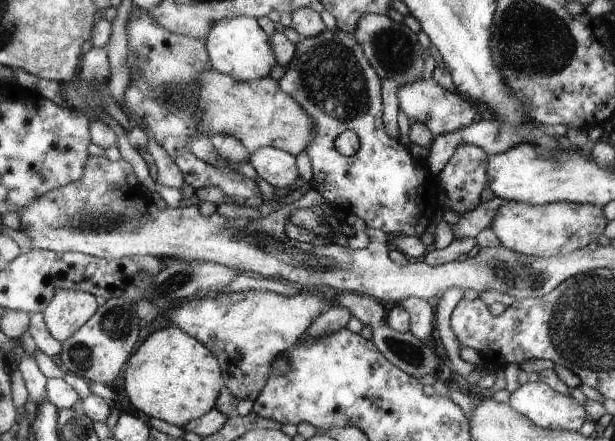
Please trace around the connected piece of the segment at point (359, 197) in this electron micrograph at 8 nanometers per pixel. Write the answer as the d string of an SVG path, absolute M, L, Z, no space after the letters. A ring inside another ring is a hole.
M326 28L322 34L309 39L302 38L296 44L296 52L286 67L284 77L278 81L290 96L294 97L317 121L317 138L305 150L312 164L312 188L322 196L323 202L334 204L346 215L356 214L364 220L368 228L380 229L386 234L405 234L420 238L440 210L436 190L436 179L431 175L426 163L418 161L418 170L408 147L392 138L385 129L383 102L381 95L382 80L364 49L352 33L336 30L331 34ZM345 130L352 130L360 141L360 148L351 157L342 156L334 146L334 141Z

